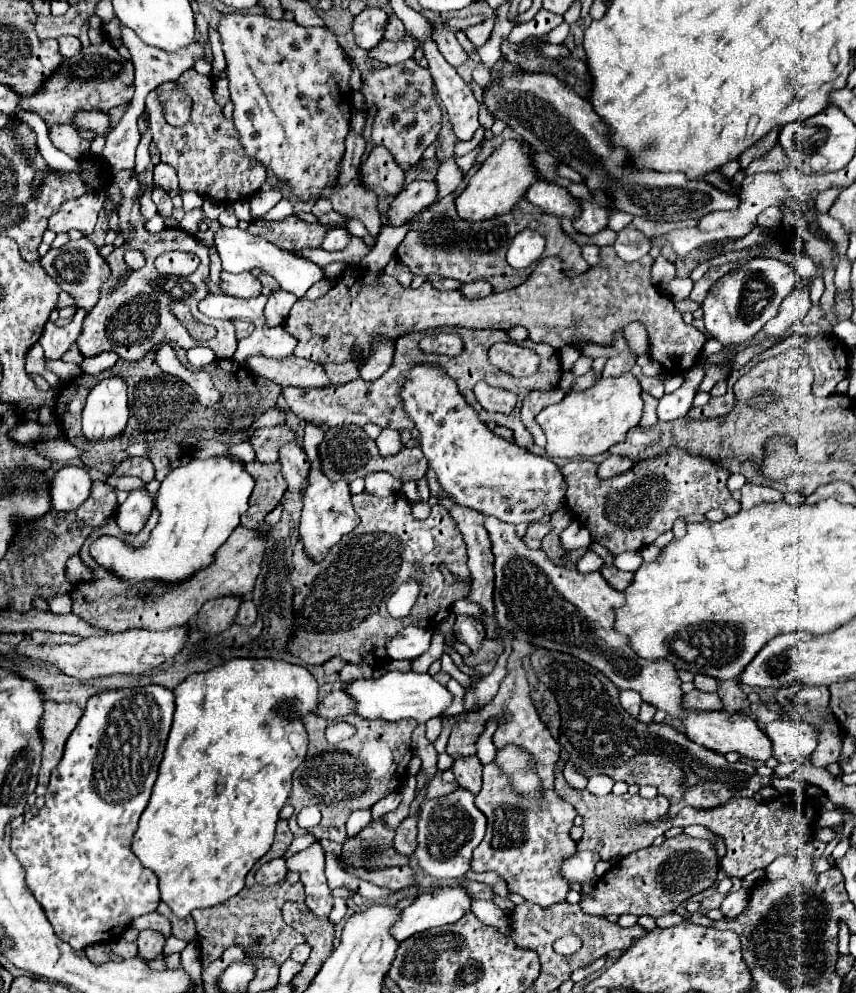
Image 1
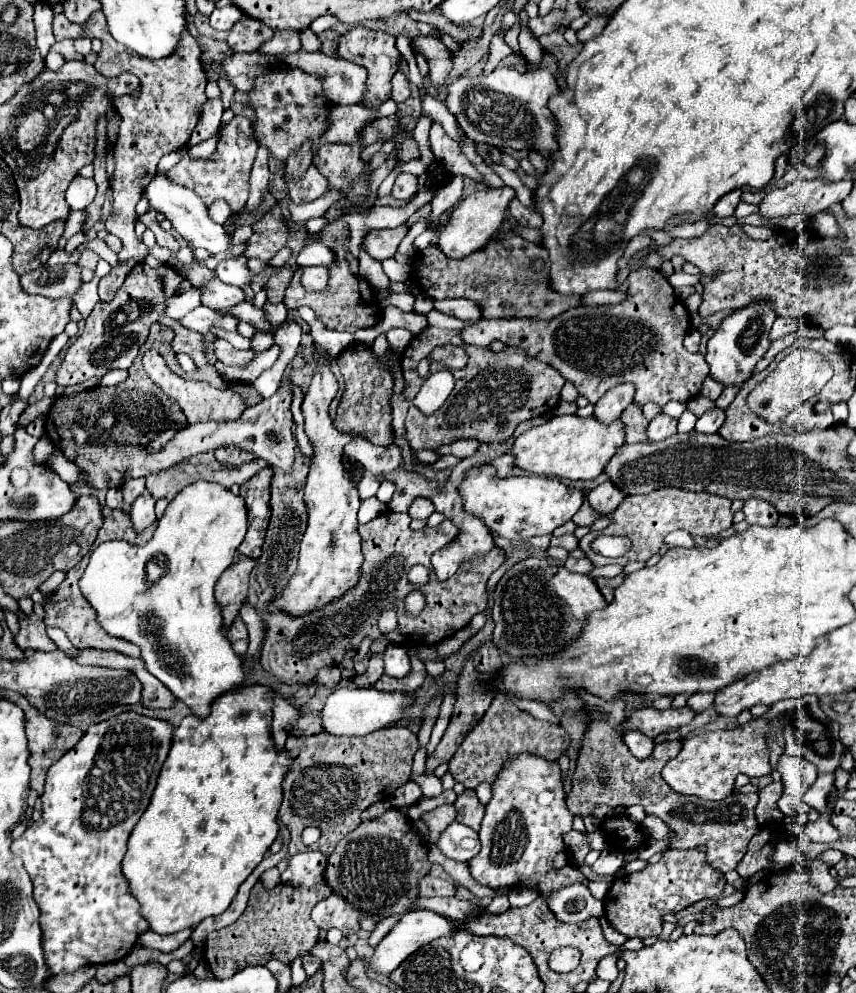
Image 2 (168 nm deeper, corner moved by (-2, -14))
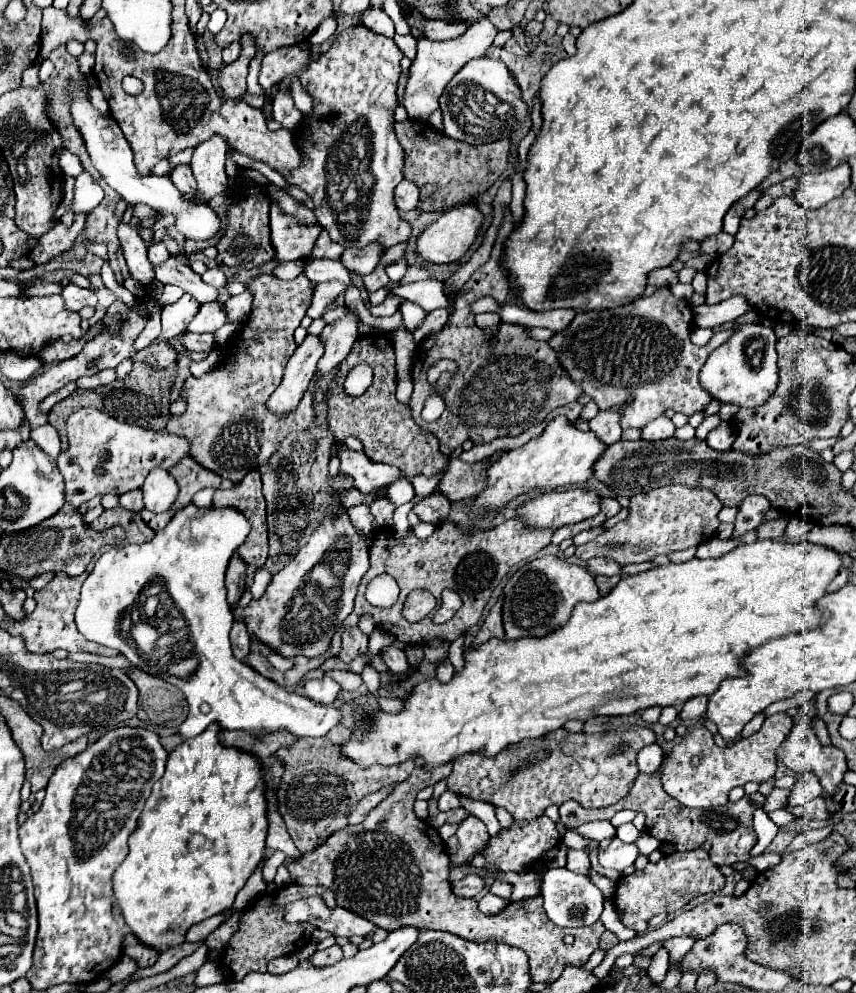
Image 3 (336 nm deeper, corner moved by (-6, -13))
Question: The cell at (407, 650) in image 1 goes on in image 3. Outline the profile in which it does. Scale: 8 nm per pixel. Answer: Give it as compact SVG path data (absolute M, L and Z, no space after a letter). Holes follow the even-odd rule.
M392 646L384 648L384 662L396 674L404 674L408 670L408 660L406 660L404 650L398 650L398 648L392 648Z

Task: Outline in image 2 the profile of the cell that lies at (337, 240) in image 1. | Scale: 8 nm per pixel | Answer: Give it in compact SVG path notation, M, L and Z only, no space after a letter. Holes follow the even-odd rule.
M310 243L306 245L300 255L296 257L298 267L308 267L308 265L330 265L332 263L332 251L324 243Z

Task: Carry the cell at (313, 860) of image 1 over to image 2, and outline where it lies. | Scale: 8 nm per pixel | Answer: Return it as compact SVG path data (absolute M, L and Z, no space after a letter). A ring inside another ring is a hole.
M338 895L320 901L312 909L312 921L320 929L328 931L334 927L334 929L340 929L344 937L360 931L360 919L362 919L360 911L356 911L348 903L342 903L342 897L338 897Z

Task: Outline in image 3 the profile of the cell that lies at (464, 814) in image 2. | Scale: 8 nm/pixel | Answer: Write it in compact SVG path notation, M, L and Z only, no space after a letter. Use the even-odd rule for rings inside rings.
M472 814L466 816L458 824L456 834L446 842L448 852L452 852L452 856L450 856L452 866L460 866L460 864L470 862L482 850L482 846L486 846L488 838L490 836L488 836L486 824Z

